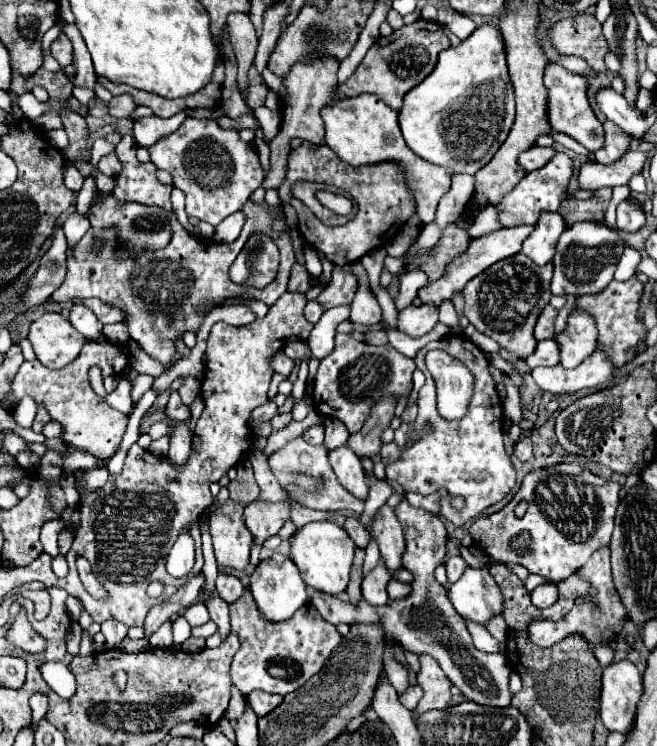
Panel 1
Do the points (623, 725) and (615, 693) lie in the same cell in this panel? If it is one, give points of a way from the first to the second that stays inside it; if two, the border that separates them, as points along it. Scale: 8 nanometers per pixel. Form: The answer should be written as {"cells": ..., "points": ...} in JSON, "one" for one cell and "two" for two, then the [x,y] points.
{"cells":"one","points":[[622,704]]}

